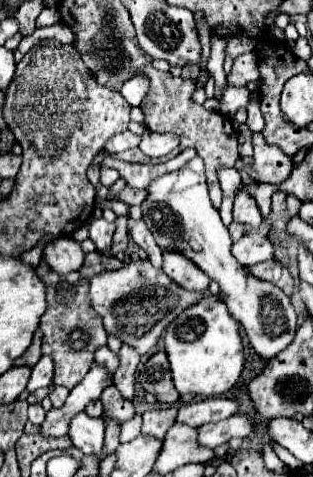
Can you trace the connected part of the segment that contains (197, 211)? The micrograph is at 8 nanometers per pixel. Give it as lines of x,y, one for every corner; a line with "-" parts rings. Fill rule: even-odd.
196,156
182,170
154,178
146,186
146,192
148,196
140,208
144,222
148,222
148,228
156,238
156,244
162,250
176,250
184,254
214,282
218,282
222,302
228,306
232,318
244,326
250,344
262,358
274,358
278,352
282,352
296,334
296,312
290,296
270,282
252,278
252,274
232,256
228,228
222,224
218,210
214,210
208,198
202,160

